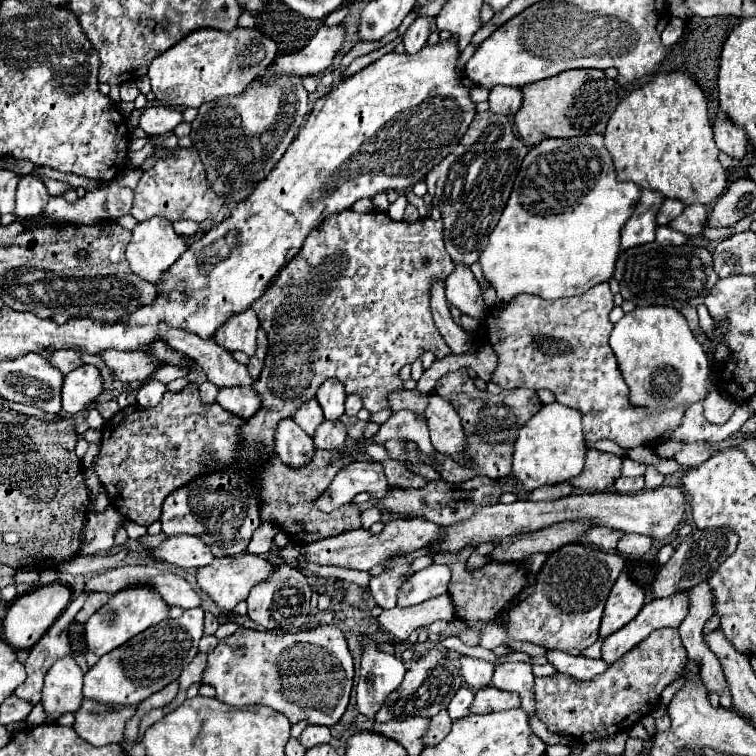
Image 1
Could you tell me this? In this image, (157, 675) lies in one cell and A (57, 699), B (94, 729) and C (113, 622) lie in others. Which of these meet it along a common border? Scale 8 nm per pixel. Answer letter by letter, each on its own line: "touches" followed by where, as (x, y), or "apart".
A: touches (82, 686)
B: touches (110, 705)
C: touches (134, 636)

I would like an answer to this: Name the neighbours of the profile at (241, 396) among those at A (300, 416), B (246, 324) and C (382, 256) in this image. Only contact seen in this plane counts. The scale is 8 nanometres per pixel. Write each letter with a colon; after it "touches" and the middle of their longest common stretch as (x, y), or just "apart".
A: apart
B: apart
C: touches (260, 403)

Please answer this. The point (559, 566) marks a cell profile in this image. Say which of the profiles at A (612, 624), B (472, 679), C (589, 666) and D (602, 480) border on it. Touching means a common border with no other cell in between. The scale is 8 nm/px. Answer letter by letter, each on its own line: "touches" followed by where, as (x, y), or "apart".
A: touches (606, 602)
B: apart
C: touches (563, 651)
D: apart

